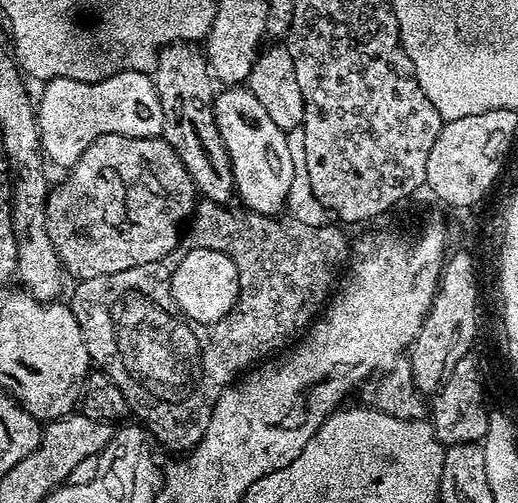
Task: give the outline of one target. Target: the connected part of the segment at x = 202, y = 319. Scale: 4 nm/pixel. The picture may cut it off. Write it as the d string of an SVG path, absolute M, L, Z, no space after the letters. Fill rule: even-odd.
M206 248L187 249L170 280L170 292L177 306L199 323L214 323L228 314L237 302L239 291L240 275L232 258L222 251Z

